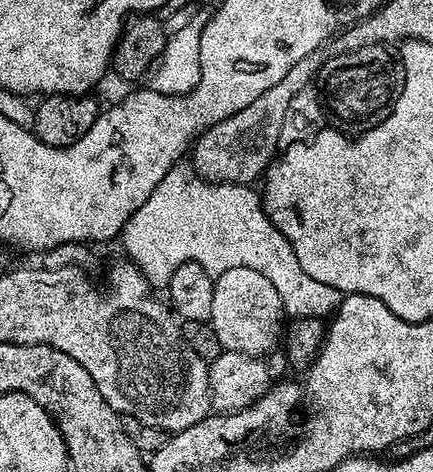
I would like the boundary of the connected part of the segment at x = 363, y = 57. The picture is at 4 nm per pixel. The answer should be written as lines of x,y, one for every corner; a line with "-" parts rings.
372,44
371,46
365,46
364,48
358,48
352,52
340,52
338,54
332,55
330,58
332,60
324,59
322,61
321,67
317,72
317,81
319,80
319,84
317,83
319,99
323,101
323,111
329,117
330,123
334,125
334,127
338,128
340,132
346,132
348,134
362,134
368,132
370,128
377,127
386,118
386,116
391,113
391,107
397,102
397,98
405,86
403,65
397,59
396,53
392,51
390,47
384,46
382,44

